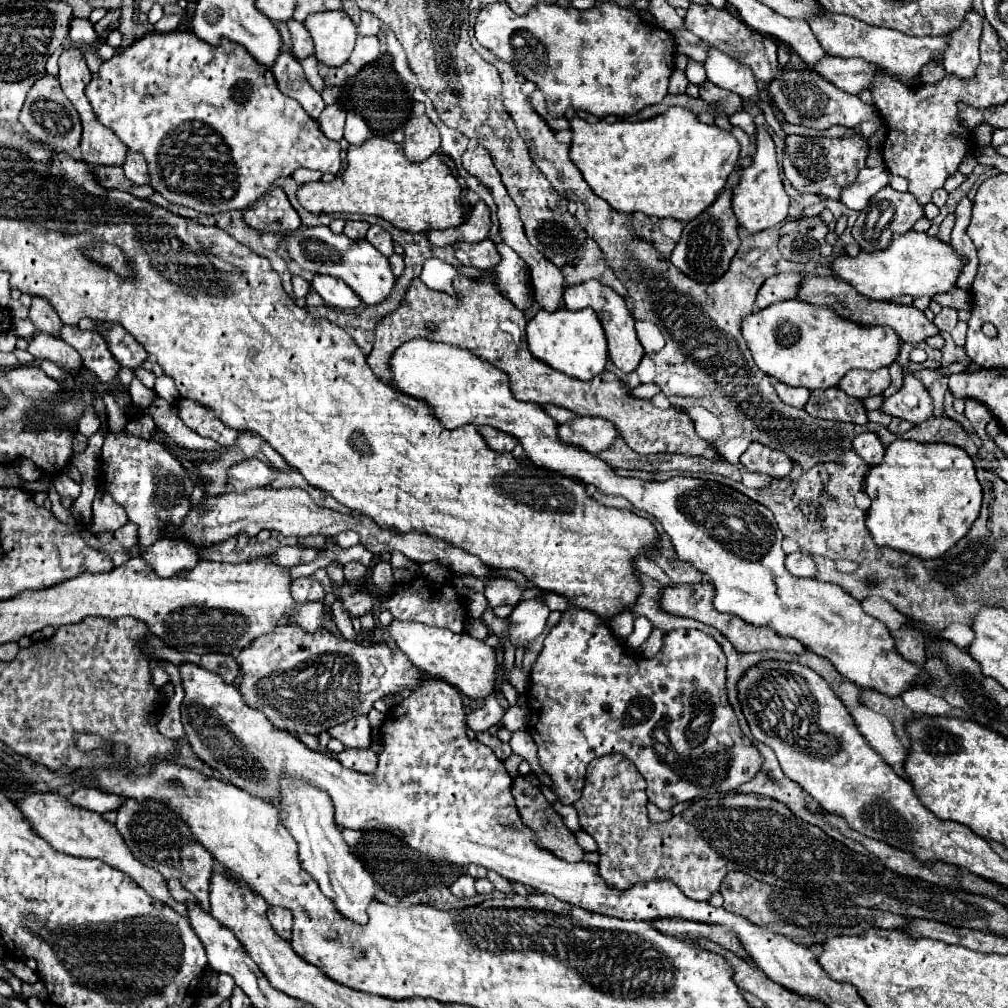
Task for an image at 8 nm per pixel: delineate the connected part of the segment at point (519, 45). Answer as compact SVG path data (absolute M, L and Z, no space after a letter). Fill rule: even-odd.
M613 1L597 3L597 7L587 11L539 3L527 15L515 15L507 3L491 3L477 15L475 37L481 47L495 53L501 61L513 65L519 75L537 85L537 89L545 95L547 111L553 117L565 117L571 111L587 111L597 117L637 115L637 111L643 107L665 99L669 77L675 67L673 35L665 29L643 23L635 9L623 9Z

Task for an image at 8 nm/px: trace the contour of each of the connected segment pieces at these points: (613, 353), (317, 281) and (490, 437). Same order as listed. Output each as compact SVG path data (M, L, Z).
M585 281L585 283L579 283L579 285L571 285L565 289L565 305L567 309L583 309L583 307L591 307L597 311L599 319L601 319L601 325L607 333L607 343L609 343L609 359L615 363L617 369L621 369L623 373L631 373L637 369L637 365L641 363L645 351L643 351L643 345L639 343L637 339L637 333L635 333L635 319L631 315L631 311L627 309L625 305L625 299L621 295L617 295L613 289L609 289L607 285L601 285L599 281Z
M315 275L311 281L311 287L325 299L329 307L339 307L339 309L355 309L361 305L361 297L349 289L341 279L329 277L329 275Z
M479 427L479 433L483 435L485 443L497 453L507 453L517 445L517 439L513 435L503 433L499 429L493 429L493 427Z

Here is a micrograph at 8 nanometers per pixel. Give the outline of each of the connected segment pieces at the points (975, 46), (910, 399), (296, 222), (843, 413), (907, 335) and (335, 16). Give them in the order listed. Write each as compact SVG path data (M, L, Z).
M975 11L967 15L967 21L951 31L951 43L945 51L943 67L947 73L957 75L959 79L973 79L979 65L979 37L981 37L983 17Z
M905 373L903 387L895 395L885 399L881 409L893 417L899 417L917 425L921 421L927 421L933 415L933 401L927 389L923 387L923 383L915 379L911 373Z
M273 189L261 197L253 207L243 211L243 221L257 231L289 233L301 225L299 213L289 203L283 189Z
M839 387L813 391L811 399L805 405L805 411L813 417L833 419L833 421L849 421L857 425L867 423L867 409L861 399L849 397Z
M807 275L803 285L801 285L801 291L799 291L799 299L807 301L807 303L813 303L813 305L827 305L831 309L835 309L841 317L845 319L851 319L855 323L863 323L863 325L881 325L881 327L891 327L899 339L903 343L911 343L911 345L919 345L919 343L925 343L925 339L933 337L933 335L939 335L939 329L933 321L929 321L923 311L919 311L917 307L907 307L907 305L897 305L897 303L891 303L891 301L873 301L869 297L863 297L859 293L855 293L855 289L845 283L845 281L839 281L837 277L829 275L829 277L811 277Z
M323 11L309 15L303 25L313 37L315 55L327 67L341 67L355 45L357 27L345 11Z

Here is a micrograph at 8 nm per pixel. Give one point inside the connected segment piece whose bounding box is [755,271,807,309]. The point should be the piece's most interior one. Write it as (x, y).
(779, 287)

